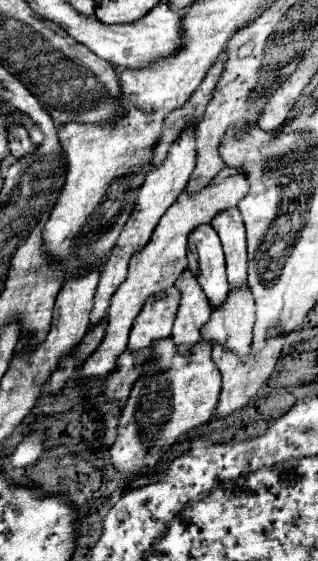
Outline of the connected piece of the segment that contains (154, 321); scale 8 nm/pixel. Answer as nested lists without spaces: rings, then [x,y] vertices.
[[[168,288],[168,292],[154,296],[152,300],[148,300],[148,304],[144,304],[142,312],[136,316],[130,330],[130,350],[148,348],[154,340],[170,336],[178,310],[178,298],[178,290]]]

